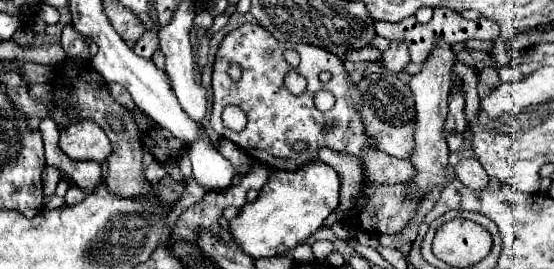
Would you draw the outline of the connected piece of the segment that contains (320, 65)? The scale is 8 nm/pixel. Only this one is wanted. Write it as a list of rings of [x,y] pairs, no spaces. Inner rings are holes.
[[[244,23],[238,29],[230,31],[214,59],[214,71],[212,71],[212,111],[210,111],[210,127],[222,137],[232,143],[236,143],[240,149],[244,149],[250,157],[254,157],[258,163],[264,163],[270,169],[286,169],[294,171],[300,163],[308,163],[308,159],[318,159],[316,151],[320,147],[330,147],[336,151],[352,153],[360,157],[360,151],[368,145],[374,145],[372,139],[366,135],[364,125],[360,123],[360,91],[356,85],[348,81],[348,75],[344,71],[342,61],[312,45],[292,45],[276,41],[264,27],[254,23]],[[284,49],[296,49],[300,53],[300,65],[296,71],[308,79],[308,89],[302,95],[294,95],[286,89],[284,77],[292,71],[292,67],[282,57]],[[238,63],[242,69],[242,77],[238,81],[230,79],[230,65]],[[322,71],[332,73],[332,79],[328,83],[322,83],[318,75]],[[316,91],[330,91],[336,97],[336,105],[330,111],[318,111],[314,105],[314,93]],[[226,105],[236,105],[248,115],[248,125],[244,131],[234,133],[224,127],[222,123],[222,109]],[[328,123],[332,125],[328,127]],[[296,143],[306,143],[304,151],[296,151]]]

